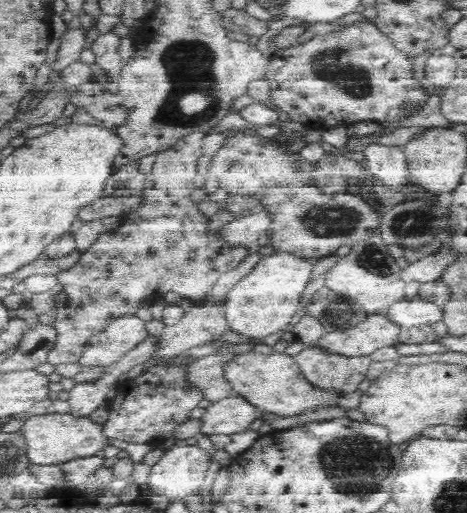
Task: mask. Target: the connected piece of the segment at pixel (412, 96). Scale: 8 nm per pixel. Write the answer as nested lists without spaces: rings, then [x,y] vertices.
[[[366,20],[355,22],[338,32],[318,35],[303,43],[297,43],[283,51],[268,53],[265,80],[270,84],[271,106],[283,110],[292,121],[303,123],[306,128],[322,131],[330,128],[347,128],[363,121],[385,122],[400,119],[405,103],[427,102],[427,94],[421,91],[414,78],[413,62],[402,55],[375,24]]]

